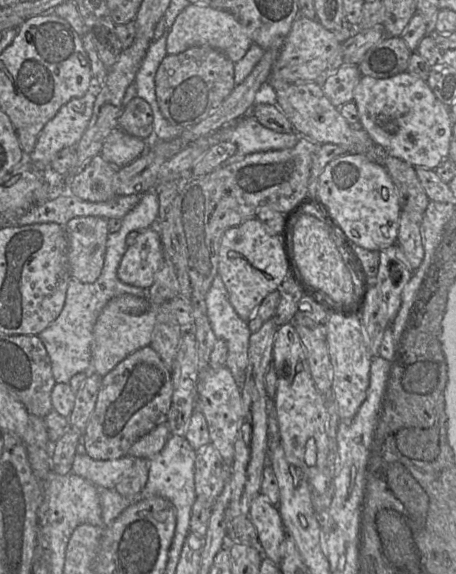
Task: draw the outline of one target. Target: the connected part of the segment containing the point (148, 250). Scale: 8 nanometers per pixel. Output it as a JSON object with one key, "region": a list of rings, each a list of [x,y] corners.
{"region":[[[146,228],[140,231],[135,243],[128,246],[118,267],[118,278],[124,284],[149,289],[164,262],[157,229]]]}

